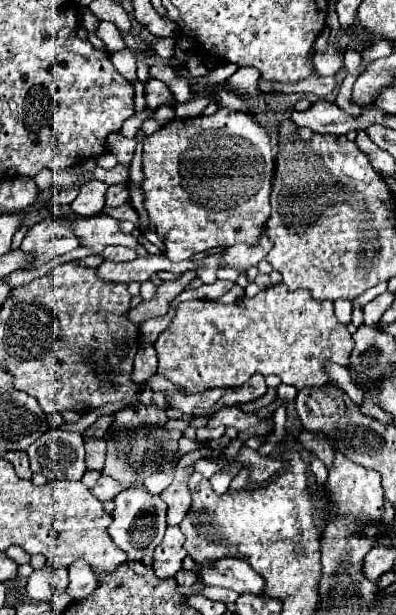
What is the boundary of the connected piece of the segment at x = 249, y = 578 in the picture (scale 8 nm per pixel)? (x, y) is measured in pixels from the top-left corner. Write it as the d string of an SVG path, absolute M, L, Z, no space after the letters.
M219 560L215 566L201 566L199 576L205 586L221 586L239 594L263 594L265 578L243 560Z

